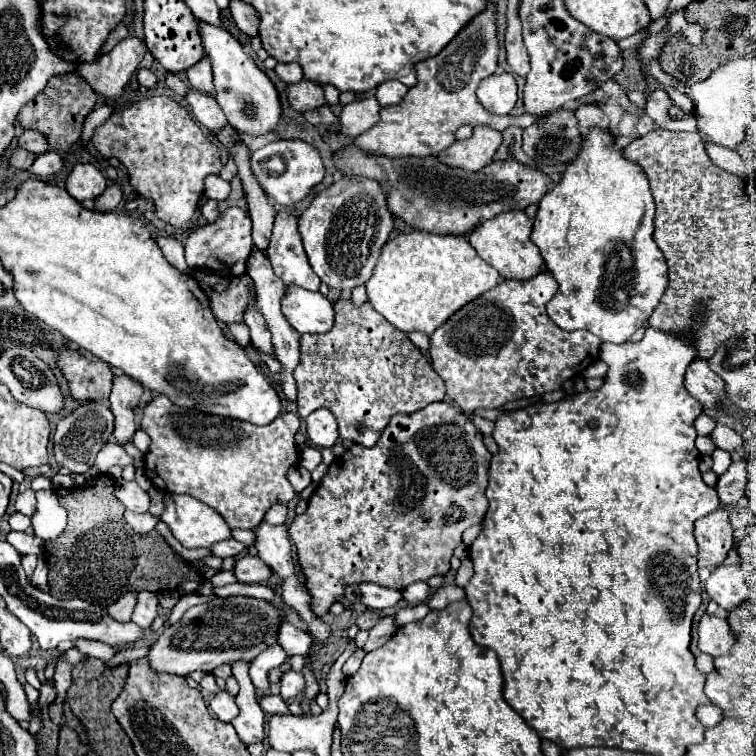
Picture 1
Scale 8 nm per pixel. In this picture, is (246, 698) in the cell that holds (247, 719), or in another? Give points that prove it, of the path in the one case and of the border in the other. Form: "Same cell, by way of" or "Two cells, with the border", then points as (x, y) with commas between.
Same cell, by way of (247, 709)

